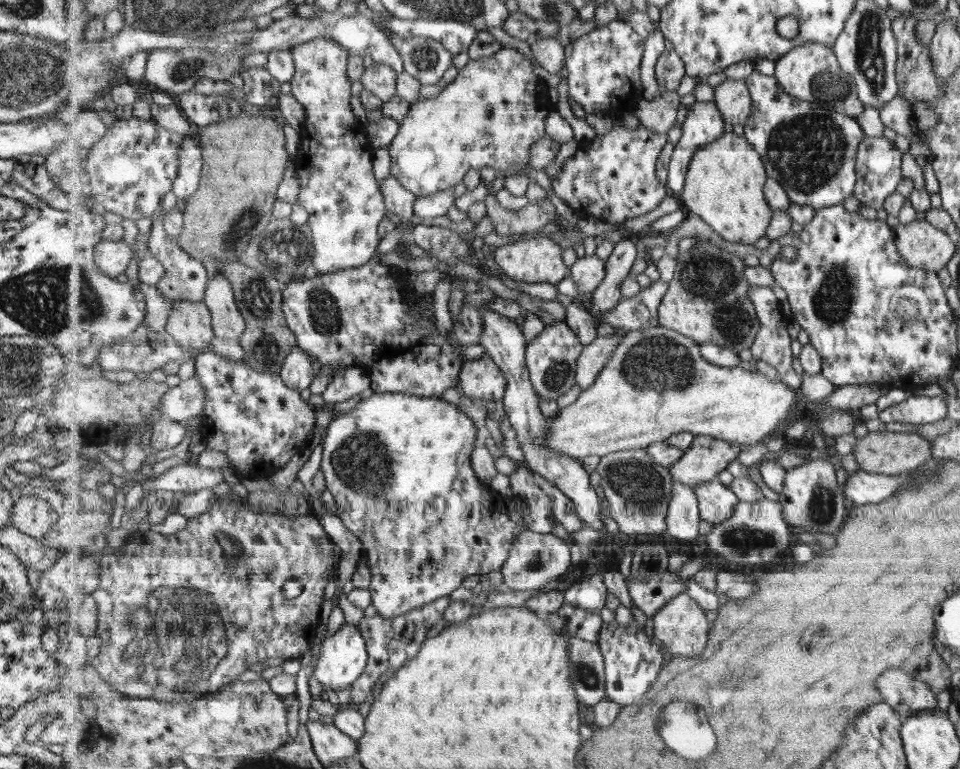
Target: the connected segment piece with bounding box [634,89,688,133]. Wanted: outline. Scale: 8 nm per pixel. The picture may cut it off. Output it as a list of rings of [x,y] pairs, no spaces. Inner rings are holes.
[[[676,89],[666,90],[657,100],[650,101],[642,98],[635,107],[634,113],[639,122],[649,130],[666,133],[677,122],[679,106],[687,101],[688,98],[679,96]]]

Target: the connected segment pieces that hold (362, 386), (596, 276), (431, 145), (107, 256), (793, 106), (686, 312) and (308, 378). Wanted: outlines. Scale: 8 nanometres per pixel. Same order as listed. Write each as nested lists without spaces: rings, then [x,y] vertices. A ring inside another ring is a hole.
[[[349,366],[347,370],[341,370],[335,376],[321,395],[324,402],[337,404],[337,402],[345,402],[357,394],[366,396],[371,392],[371,389],[371,377],[367,372],[363,368]]]
[[[596,254],[578,258],[571,269],[576,288],[585,295],[594,293],[607,274],[606,262]]]
[[[501,47],[492,55],[469,60],[457,78],[436,97],[421,96],[413,103],[411,112],[402,120],[397,136],[387,148],[391,158],[390,174],[417,198],[453,189],[469,171],[479,171],[485,166],[490,166],[503,178],[526,174],[525,167],[531,166],[530,150],[546,135],[547,117],[554,110],[556,105],[549,98],[549,87],[533,72],[531,61],[515,48]]]
[[[105,241],[96,244],[95,259],[97,266],[110,277],[121,276],[129,262],[133,260],[133,248],[124,241]]]
[[[755,71],[746,78],[746,83],[752,94],[753,112],[744,126],[744,134],[757,152],[760,152],[768,169],[768,176],[783,185],[793,204],[815,209],[835,207],[854,194],[858,179],[858,152],[867,135],[857,118],[791,96],[780,85],[775,74],[767,76]]]
[[[703,239],[677,257],[670,287],[659,305],[659,325],[695,340],[700,346],[714,343],[735,350],[750,350],[761,330],[761,319],[749,298],[751,284],[744,273],[743,259]]]
[[[295,346],[284,362],[281,376],[282,380],[285,380],[285,385],[299,392],[306,388],[309,389],[314,378],[313,372],[315,372],[311,364],[311,357],[305,354],[299,346]]]

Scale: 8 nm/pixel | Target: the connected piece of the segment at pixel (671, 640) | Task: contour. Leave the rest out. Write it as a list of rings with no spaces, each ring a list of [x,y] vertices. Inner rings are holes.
[[[687,592],[675,595],[652,617],[655,639],[662,643],[672,656],[691,657],[700,655],[708,646],[712,622],[707,611]]]

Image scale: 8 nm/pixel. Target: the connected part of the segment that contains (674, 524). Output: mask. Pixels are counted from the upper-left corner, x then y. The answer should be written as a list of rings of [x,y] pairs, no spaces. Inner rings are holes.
[[[675,481],[667,514],[668,534],[681,541],[699,536],[700,504],[694,488]]]

